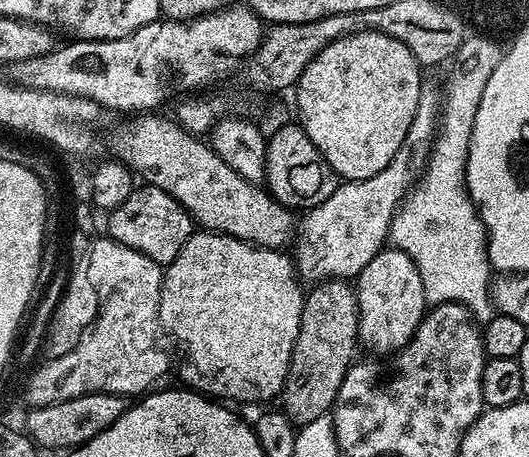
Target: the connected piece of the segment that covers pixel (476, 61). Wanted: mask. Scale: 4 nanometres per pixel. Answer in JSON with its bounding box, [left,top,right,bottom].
[390,37,503,304]

